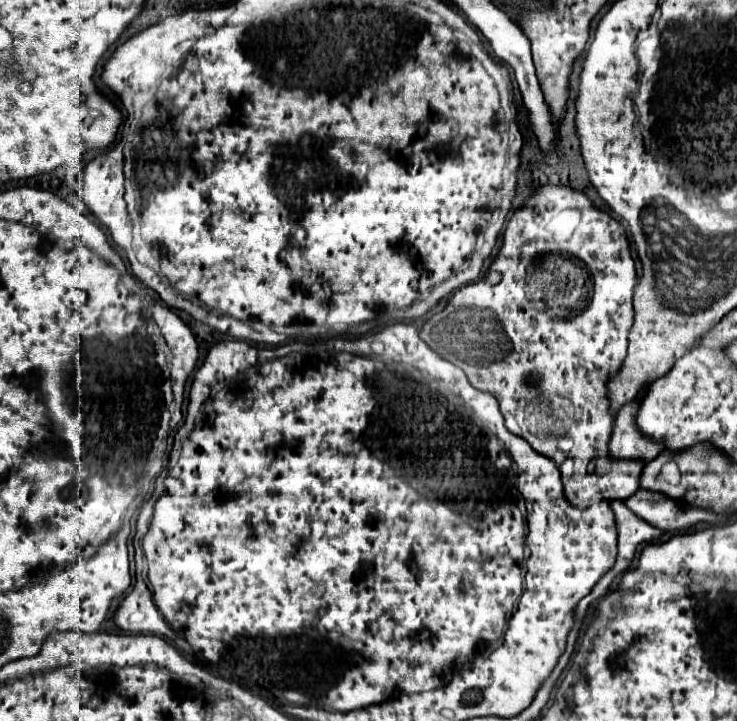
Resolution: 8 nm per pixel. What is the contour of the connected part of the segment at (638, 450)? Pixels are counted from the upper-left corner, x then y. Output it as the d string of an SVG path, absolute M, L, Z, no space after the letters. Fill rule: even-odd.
M638 400L626 404L616 414L608 456L614 460L640 460L646 464L658 456L658 446L646 446L646 442L638 438L638 430L634 430L634 410L638 410Z

